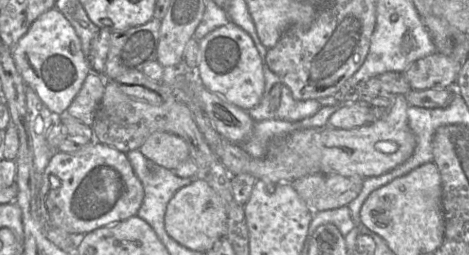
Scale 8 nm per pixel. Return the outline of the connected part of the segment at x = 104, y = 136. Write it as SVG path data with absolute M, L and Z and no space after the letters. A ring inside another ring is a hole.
M105 80L104 93L95 112L91 129L96 142L125 154L132 150L139 150L154 132L169 132L181 137L189 148L189 159L193 160L197 166L196 178L206 181L228 209L234 202L231 175L206 142L187 105L175 97L168 99L162 105L154 106L129 97L113 81Z

